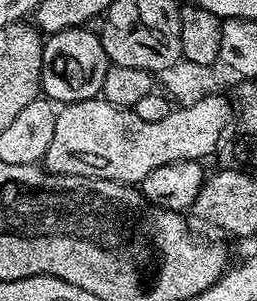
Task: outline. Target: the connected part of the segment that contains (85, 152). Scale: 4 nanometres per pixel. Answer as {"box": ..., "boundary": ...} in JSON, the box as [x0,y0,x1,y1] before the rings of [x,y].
{"box":[45,94,233,185],"boundary":[[[210,94],[197,101],[184,103],[157,122],[144,122],[143,119],[137,118],[137,114],[131,108],[113,105],[102,98],[62,105],[55,114],[53,138],[49,141],[45,167],[48,172],[68,172],[74,176],[92,176],[138,185],[149,174],[153,174],[157,166],[165,166],[172,160],[202,161],[202,156],[209,155],[218,146],[219,139],[231,120],[231,110],[233,114],[232,101],[217,95]]]}

